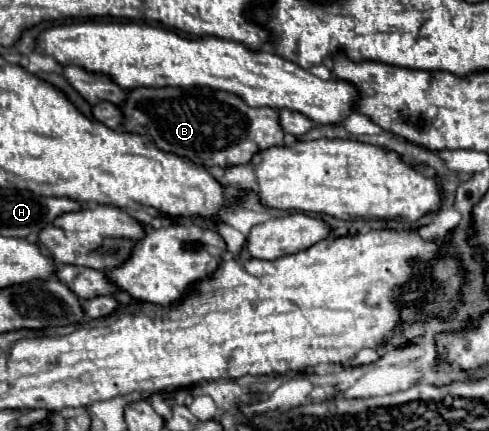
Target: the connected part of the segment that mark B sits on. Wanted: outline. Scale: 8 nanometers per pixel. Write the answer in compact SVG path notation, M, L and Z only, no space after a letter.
M140 87L128 91L128 101L122 107L124 129L138 135L154 137L162 151L184 155L198 165L234 167L248 163L256 153L284 145L278 111L272 107L250 107L238 95L214 91L208 87Z

